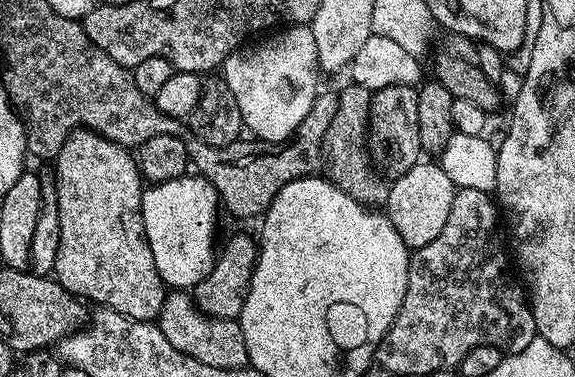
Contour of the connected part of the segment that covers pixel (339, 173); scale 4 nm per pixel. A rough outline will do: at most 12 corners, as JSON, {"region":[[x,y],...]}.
{"region":[[346,83],[323,138],[324,179],[374,210],[390,181],[369,156],[367,86]]}

